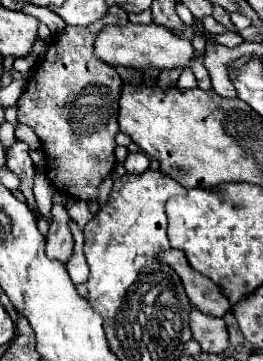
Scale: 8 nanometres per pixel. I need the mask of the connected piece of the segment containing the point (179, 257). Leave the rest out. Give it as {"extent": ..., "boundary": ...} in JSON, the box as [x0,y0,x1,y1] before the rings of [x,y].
{"extent":[159,249,231,317],"boundary":[[[169,249],[161,253],[159,259],[167,261],[177,271],[187,291],[187,297],[195,309],[199,309],[205,315],[213,315],[213,317],[223,317],[227,311],[231,311],[231,305],[225,293],[221,293],[221,289],[211,279],[191,269],[189,261],[185,259],[181,251]]]}

